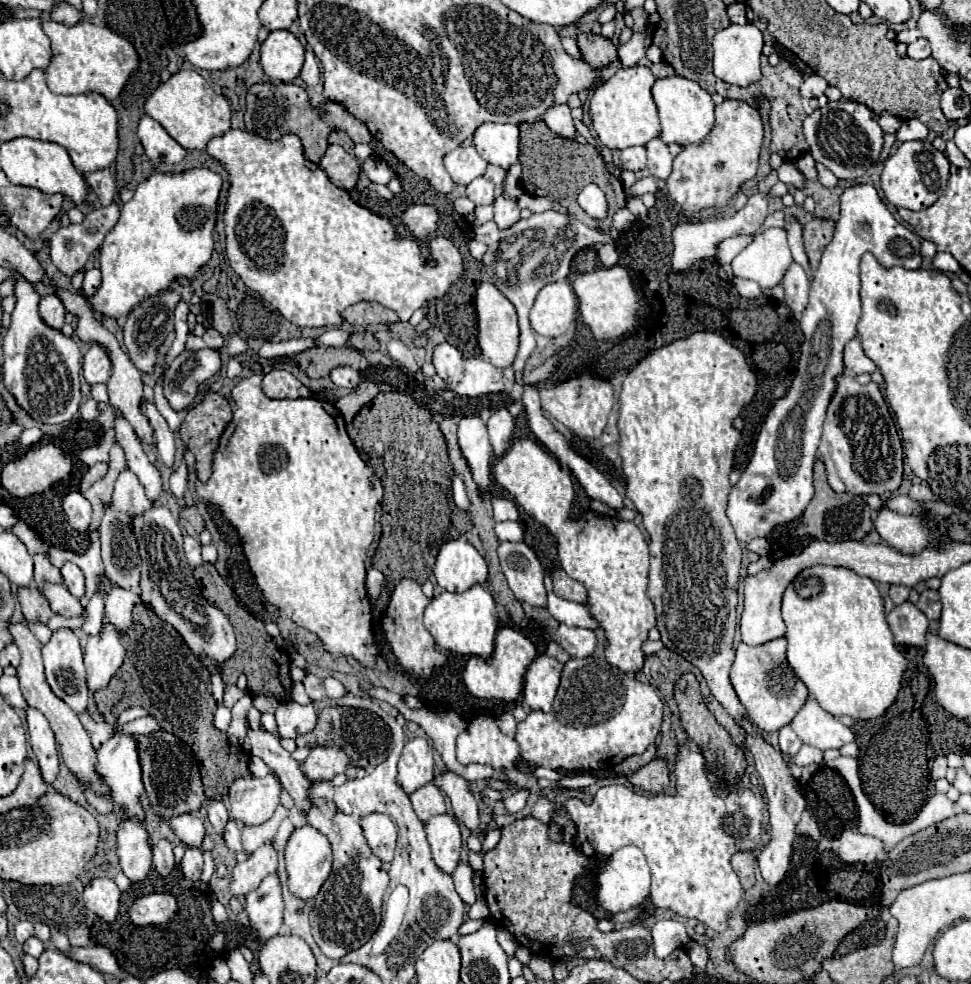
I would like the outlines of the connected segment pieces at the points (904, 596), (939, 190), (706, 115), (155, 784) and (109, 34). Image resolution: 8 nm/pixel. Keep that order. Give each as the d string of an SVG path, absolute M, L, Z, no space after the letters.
M890 586L890 598L896 606L904 604L908 600L908 594L910 594L910 590L904 588L904 586Z
M910 140L900 144L896 154L892 154L884 162L884 170L880 176L880 186L888 198L898 208L924 210L932 206L946 190L946 182L950 176L950 162L942 152L938 152L930 142Z
M674 76L674 78L660 78L652 86L652 96L658 106L660 124L662 124L662 140L666 144L704 144L706 136L714 128L714 100L712 96L700 88L696 82Z
M158 730L148 736L136 736L136 742L142 766L142 782L156 816L160 820L168 820L184 812L198 812L206 796L200 782L198 760L194 758L190 746L164 730Z
M44 16L42 20L46 36L52 40L52 62L46 68L48 88L56 94L88 94L98 92L106 100L114 100L130 74L140 66L136 48L110 28L100 28L92 22L80 22L72 28L58 24Z

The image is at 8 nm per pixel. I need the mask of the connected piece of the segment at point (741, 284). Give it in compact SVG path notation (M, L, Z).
M736 278L734 286L738 288L740 296L744 296L744 298L758 298L762 294L760 286L756 282L752 282L752 280L740 280L740 278Z

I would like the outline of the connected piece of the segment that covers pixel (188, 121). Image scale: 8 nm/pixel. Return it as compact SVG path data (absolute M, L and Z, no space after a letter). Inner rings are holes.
M180 70L178 74L170 76L168 82L160 84L156 92L152 92L144 104L144 110L148 116L160 122L184 150L204 150L212 138L224 136L230 130L232 120L228 100L222 94L216 94L196 70Z

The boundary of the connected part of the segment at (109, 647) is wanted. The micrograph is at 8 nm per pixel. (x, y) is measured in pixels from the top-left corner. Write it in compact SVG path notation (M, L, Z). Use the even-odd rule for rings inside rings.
M102 626L98 636L92 636L84 646L86 682L90 692L104 690L124 662L124 646L112 626Z

